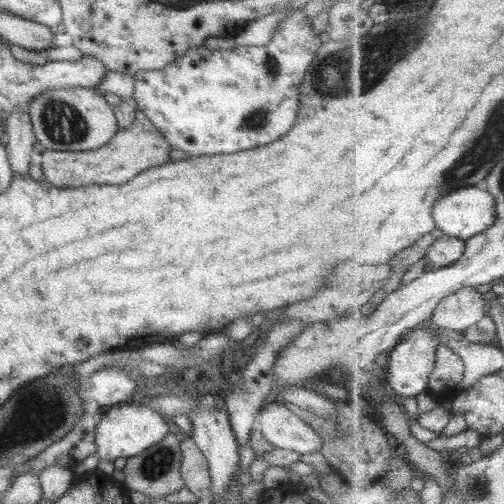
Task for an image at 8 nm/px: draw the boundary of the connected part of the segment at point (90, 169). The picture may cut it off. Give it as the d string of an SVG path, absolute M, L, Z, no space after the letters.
M139 110L135 111L133 122L129 128L118 128L107 144L95 150L85 152L69 152L44 149L41 154L40 169L44 181L57 188L79 188L93 184L122 185L131 180L139 171L157 166L169 161L168 152L171 150L161 133L151 124L150 120Z

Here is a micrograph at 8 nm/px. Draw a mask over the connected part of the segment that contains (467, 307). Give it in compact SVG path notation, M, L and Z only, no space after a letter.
M468 287L444 299L434 310L430 322L435 327L461 333L479 324L488 315L487 309L483 294L475 287Z

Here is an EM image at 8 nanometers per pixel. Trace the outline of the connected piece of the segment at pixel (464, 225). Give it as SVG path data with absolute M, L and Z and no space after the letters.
M483 185L459 187L455 192L440 197L435 202L434 218L445 236L467 242L473 236L495 227L498 220L496 198Z

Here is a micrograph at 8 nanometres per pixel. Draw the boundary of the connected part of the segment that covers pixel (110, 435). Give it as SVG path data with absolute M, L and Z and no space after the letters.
M130 401L105 409L95 427L95 444L98 456L97 470L111 475L116 458L130 457L159 442L169 433L164 416L146 406L136 406Z

